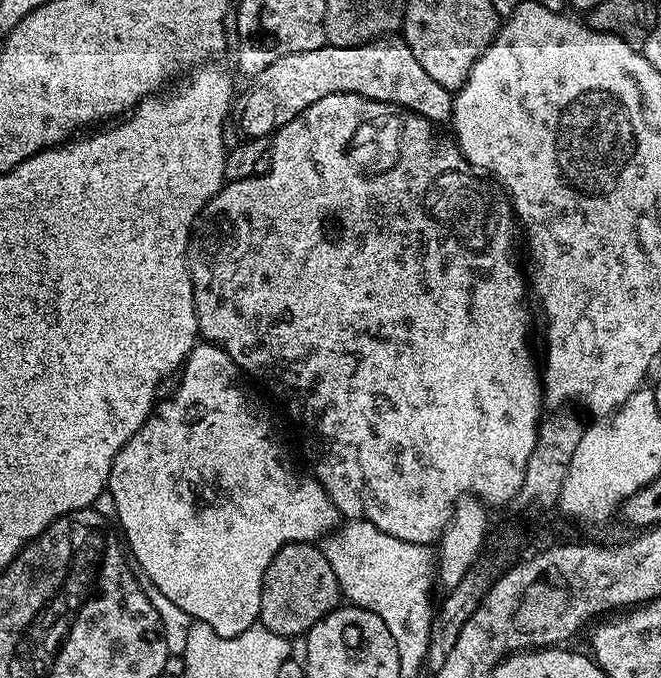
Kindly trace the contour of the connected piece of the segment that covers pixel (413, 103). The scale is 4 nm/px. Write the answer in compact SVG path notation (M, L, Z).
M381 38L349 48L336 48L327 43L318 50L286 54L286 58L270 62L270 66L259 72L251 84L252 89L240 112L240 128L248 138L271 137L277 128L286 126L290 118L302 114L306 106L314 106L318 98L326 98L326 94L335 92L349 92L409 108L436 126L452 118L453 93L422 70L418 58L414 58L414 50L410 50L402 38Z

